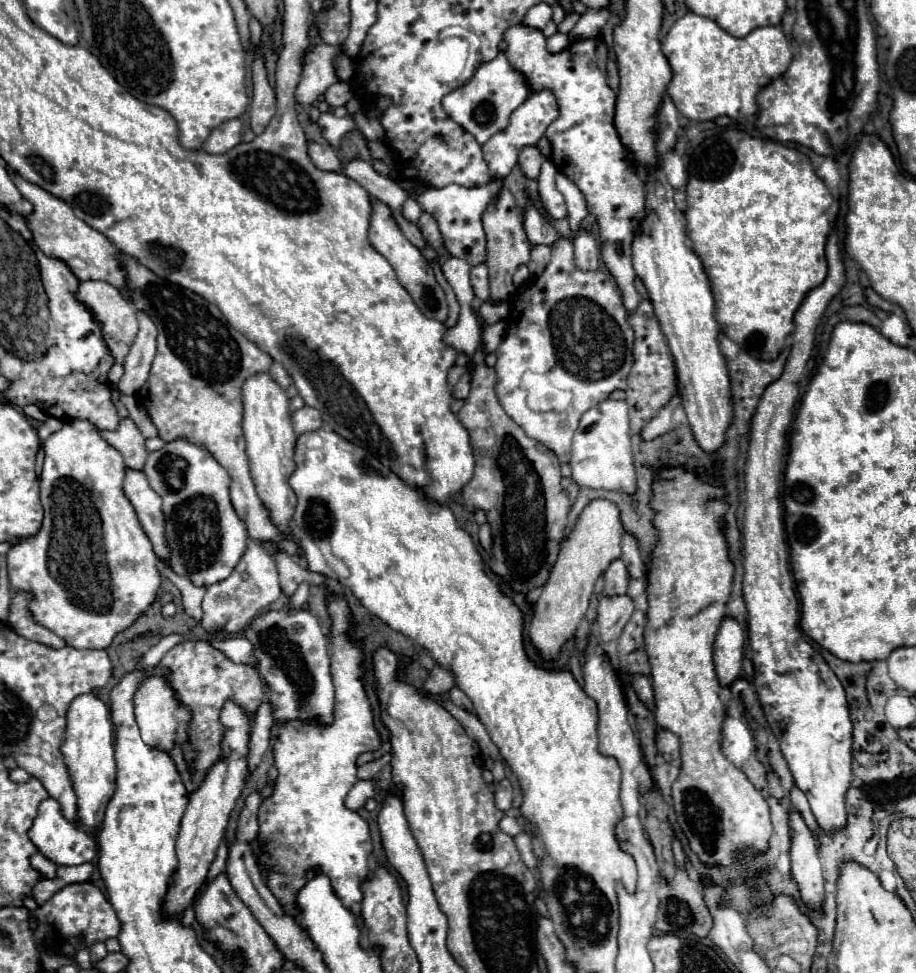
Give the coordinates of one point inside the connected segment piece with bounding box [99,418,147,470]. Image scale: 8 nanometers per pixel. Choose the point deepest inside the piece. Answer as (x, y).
(127, 439)

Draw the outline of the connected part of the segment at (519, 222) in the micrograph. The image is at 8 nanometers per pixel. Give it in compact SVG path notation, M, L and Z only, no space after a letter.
M503 188L499 192L499 198L483 214L483 228L487 234L487 266L489 266L491 300L493 302L507 300L517 292L513 286L513 274L517 266L527 264L529 260L529 242L527 242L527 234L523 234L523 218L509 190Z

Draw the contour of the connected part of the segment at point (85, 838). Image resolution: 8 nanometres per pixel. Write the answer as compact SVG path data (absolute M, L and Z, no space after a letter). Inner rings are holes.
M47 798L39 804L39 812L37 812L37 818L33 820L33 826L29 830L29 838L39 848L39 852L45 858L49 858L51 862L55 862L57 866L79 866L85 862L93 862L93 858L97 856L95 840L85 830L67 822L61 814L59 802L53 798Z

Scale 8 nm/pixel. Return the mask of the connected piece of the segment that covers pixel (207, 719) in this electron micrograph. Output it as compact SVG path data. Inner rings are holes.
M185 640L177 646L173 646L163 660L155 666L155 674L163 676L167 684L175 690L175 698L179 704L191 710L191 720L189 720L189 744L195 750L195 758L191 762L185 760L183 750L179 744L171 748L171 758L177 764L177 770L183 778L183 784L187 792L195 792L203 778L207 776L207 770L219 762L219 754L223 754L223 724L219 722L221 708L227 700L235 702L241 710L247 714L255 716L255 710L267 696L265 684L259 678L259 672L251 666L235 664L231 662L223 652L211 648L203 640Z

